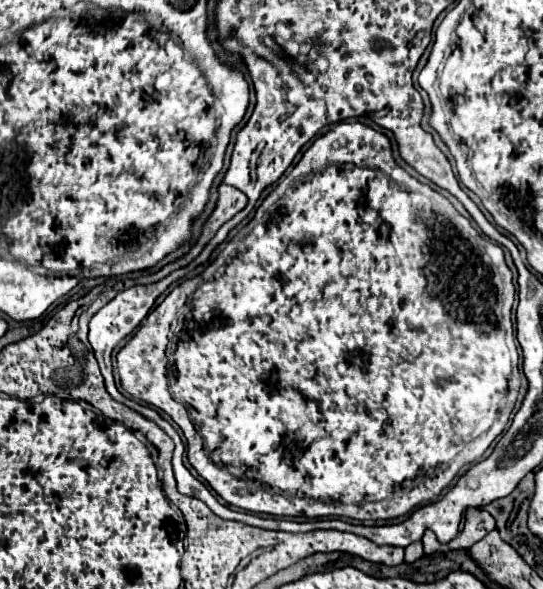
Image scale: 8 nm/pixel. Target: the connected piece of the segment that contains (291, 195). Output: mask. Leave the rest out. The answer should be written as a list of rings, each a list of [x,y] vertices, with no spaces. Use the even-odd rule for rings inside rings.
[[[340,123],[334,129],[330,129],[328,133],[324,133],[322,137],[318,137],[302,155],[302,159],[296,163],[296,167],[284,175],[276,189],[262,201],[262,205],[258,207],[254,219],[234,237],[230,239],[224,249],[218,253],[216,261],[212,261],[200,275],[186,279],[184,283],[180,283],[178,287],[174,287],[168,297],[152,311],[146,315],[146,319],[140,323],[138,331],[134,333],[134,337],[118,351],[116,359],[118,359],[118,373],[120,373],[120,383],[124,387],[126,393],[130,393],[134,399],[140,399],[148,405],[160,407],[166,415],[172,417],[172,421],[178,423],[178,427],[184,431],[186,437],[186,453],[188,453],[188,461],[190,465],[200,473],[200,477],[204,477],[210,487],[230,505],[242,507],[246,511],[252,513],[268,513],[268,515],[288,515],[288,517],[350,517],[350,519],[360,519],[360,521],[368,521],[368,519],[398,519],[408,515],[410,511],[414,511],[416,507],[434,501],[442,489],[446,489],[452,479],[462,471],[464,465],[474,463],[474,459],[478,461],[486,449],[490,447],[490,443],[504,431],[510,413],[514,409],[516,397],[518,397],[518,389],[520,389],[520,371],[518,371],[518,353],[516,353],[516,343],[514,343],[514,329],[512,329],[512,301],[514,301],[514,285],[512,285],[512,271],[508,269],[506,261],[504,261],[504,251],[500,245],[484,239],[474,227],[472,223],[462,217],[454,205],[438,191],[434,191],[430,185],[420,183],[418,179],[414,179],[412,175],[408,175],[396,161],[392,155],[392,145],[390,139],[380,133],[374,131],[368,125],[362,123]],[[496,301],[504,301],[508,303],[508,329],[504,325],[498,323],[496,315],[494,315],[494,305]]]

